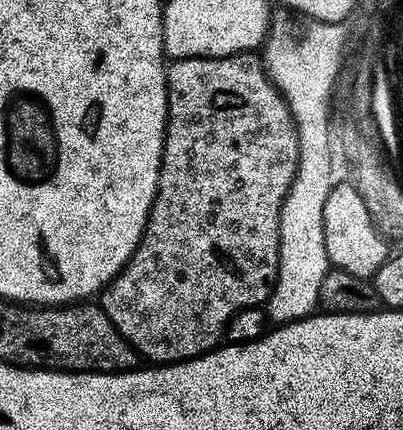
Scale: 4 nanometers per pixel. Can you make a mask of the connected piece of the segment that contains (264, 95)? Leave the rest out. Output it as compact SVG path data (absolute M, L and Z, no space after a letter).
M245 52L242 54L230 54L225 58L177 58L167 67L168 72L168 123L166 124L166 132L164 133L164 147L162 148L162 164L160 165L160 175L156 181L156 195L152 201L152 211L148 217L148 223L144 229L142 240L138 244L138 248L130 256L130 260L120 270L120 274L115 280L108 283L98 295L98 304L106 312L106 316L110 316L110 320L114 324L114 328L118 328L118 332L122 332L122 336L136 349L137 355L141 359L149 358L147 361L152 364L167 364L169 362L184 362L188 358L196 358L200 354L207 354L208 351L216 349L221 345L222 339L225 337L228 322L234 317L239 310L245 310L251 306L263 307L267 303L275 288L276 277L278 276L278 268L280 267L280 213L282 212L282 204L286 200L286 196L290 192L292 182L296 178L296 169L298 168L298 132L294 124L294 116L290 112L290 108L286 104L286 100L280 94L280 89L268 78L268 72L264 68L261 55L256 52Z

